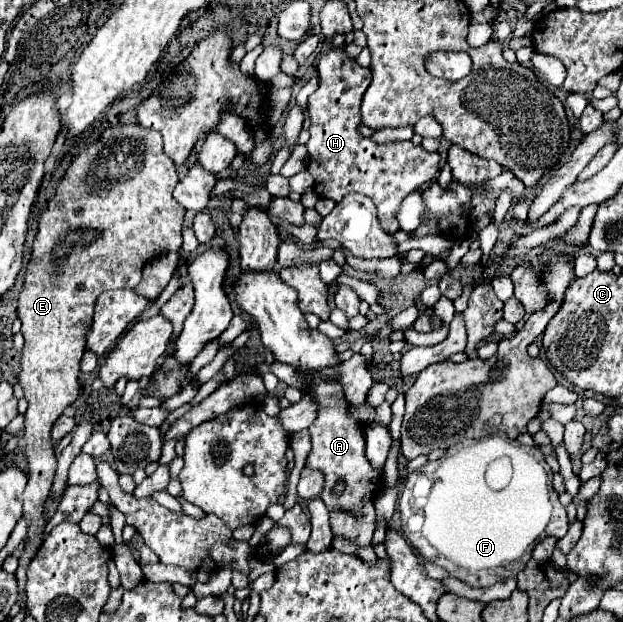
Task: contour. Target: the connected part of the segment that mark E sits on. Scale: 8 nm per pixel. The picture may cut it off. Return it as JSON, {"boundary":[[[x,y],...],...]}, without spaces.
{"boundary":[[[116,125],[108,127],[102,137],[84,149],[66,171],[60,181],[54,199],[40,217],[38,235],[34,239],[32,257],[26,267],[24,287],[18,299],[18,317],[22,321],[24,351],[22,369],[18,375],[24,395],[28,399],[26,411],[26,461],[28,461],[28,485],[22,495],[24,519],[28,523],[28,535],[16,579],[20,589],[26,591],[26,569],[38,555],[44,541],[44,527],[48,523],[46,503],[56,475],[56,453],[52,445],[52,425],[78,397],[80,359],[86,351],[86,333],[90,333],[90,317],[94,315],[94,301],[108,289],[134,289],[140,281],[142,269],[150,259],[166,252],[178,252],[182,243],[182,219],[184,209],[172,199],[172,191],[178,183],[178,171],[162,149],[162,135],[140,125]]]}

